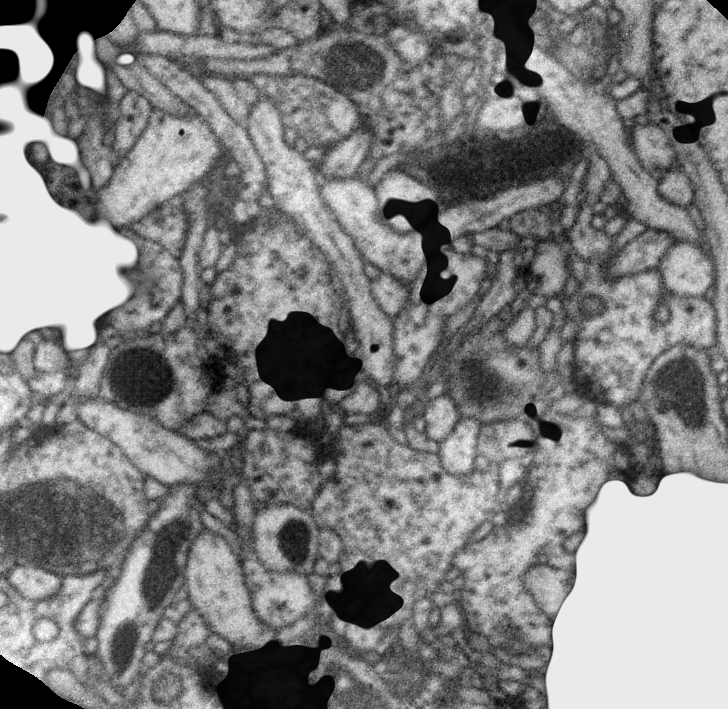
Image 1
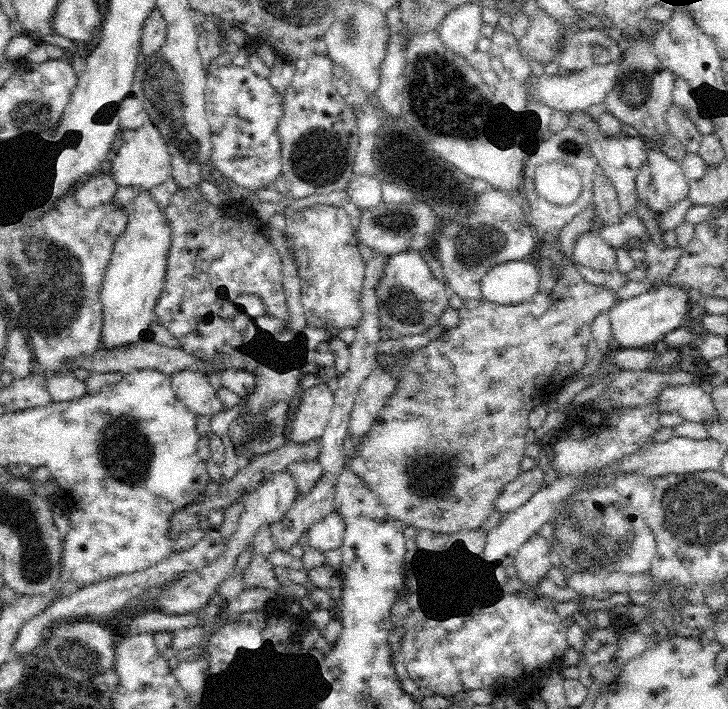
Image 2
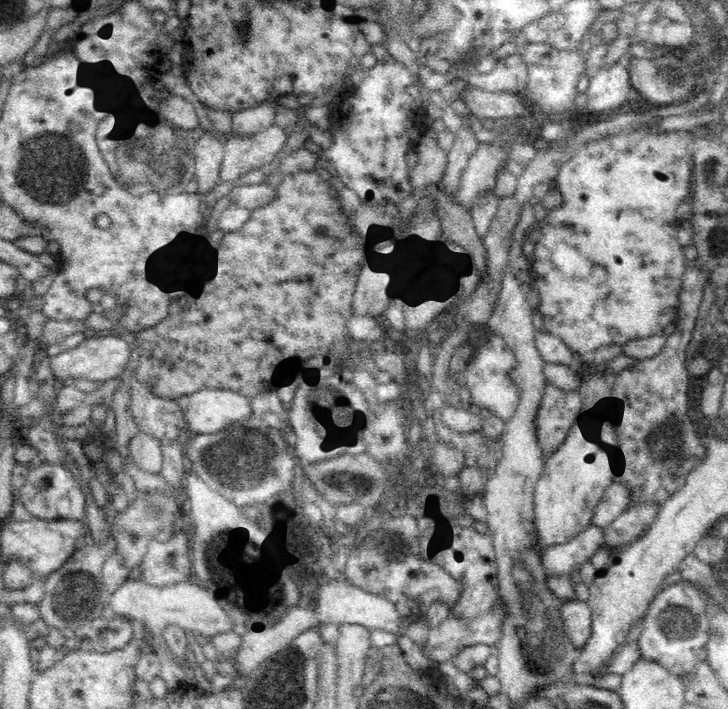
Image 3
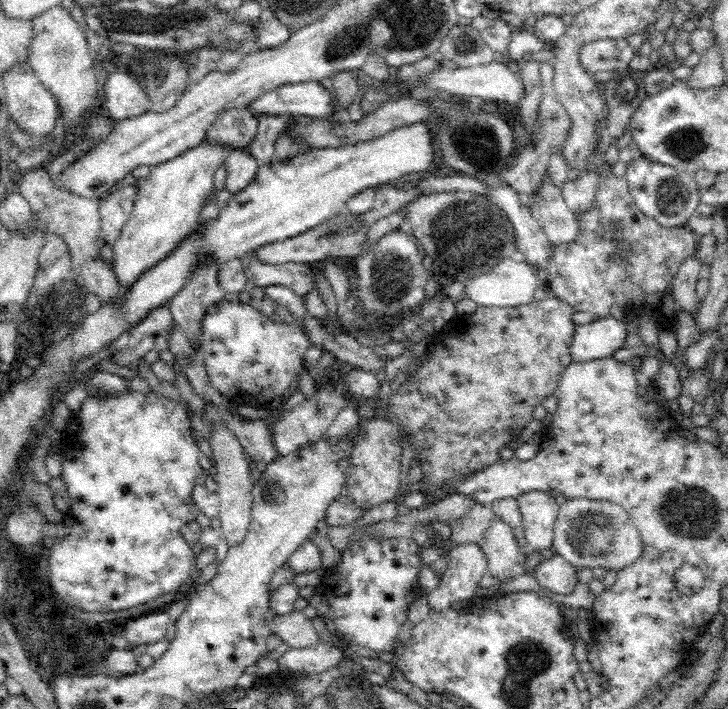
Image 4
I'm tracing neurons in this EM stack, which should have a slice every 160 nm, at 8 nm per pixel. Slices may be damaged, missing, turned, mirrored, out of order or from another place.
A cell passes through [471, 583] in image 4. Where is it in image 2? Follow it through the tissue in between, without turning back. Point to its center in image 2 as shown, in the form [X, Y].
[502, 544]

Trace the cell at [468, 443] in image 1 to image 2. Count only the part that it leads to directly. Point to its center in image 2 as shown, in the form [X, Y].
[328, 535]

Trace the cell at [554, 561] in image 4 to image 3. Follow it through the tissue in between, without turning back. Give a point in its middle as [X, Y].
[177, 111]

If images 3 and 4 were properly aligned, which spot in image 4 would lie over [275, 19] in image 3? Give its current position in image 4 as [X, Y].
[482, 681]

